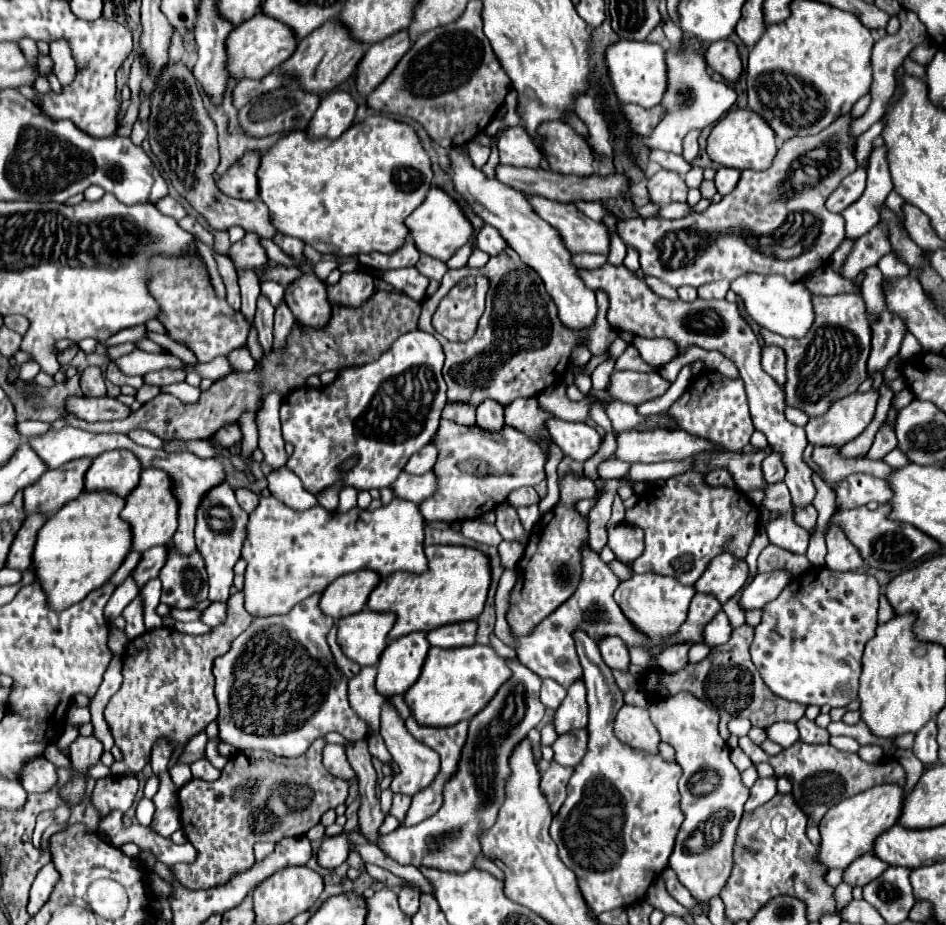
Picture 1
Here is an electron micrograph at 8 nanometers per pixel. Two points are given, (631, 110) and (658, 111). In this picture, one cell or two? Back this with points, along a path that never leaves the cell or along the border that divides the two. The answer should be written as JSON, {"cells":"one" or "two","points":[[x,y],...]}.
{"cells":"one","points":[[655,113]]}

